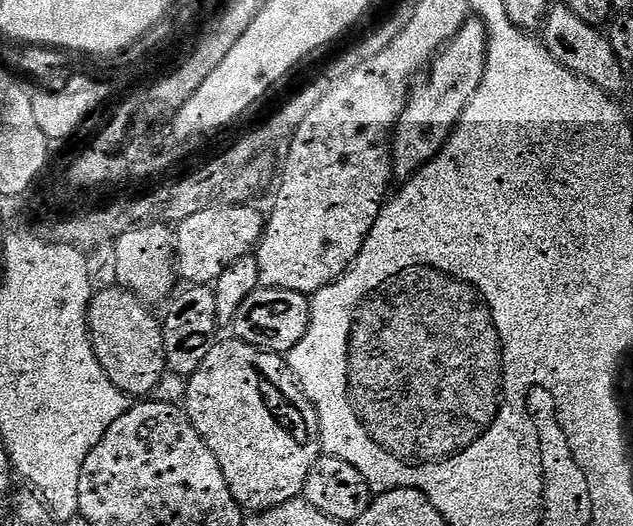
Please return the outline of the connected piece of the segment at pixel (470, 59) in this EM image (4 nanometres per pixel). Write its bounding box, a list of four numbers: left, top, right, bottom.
[392,16,486,176]

